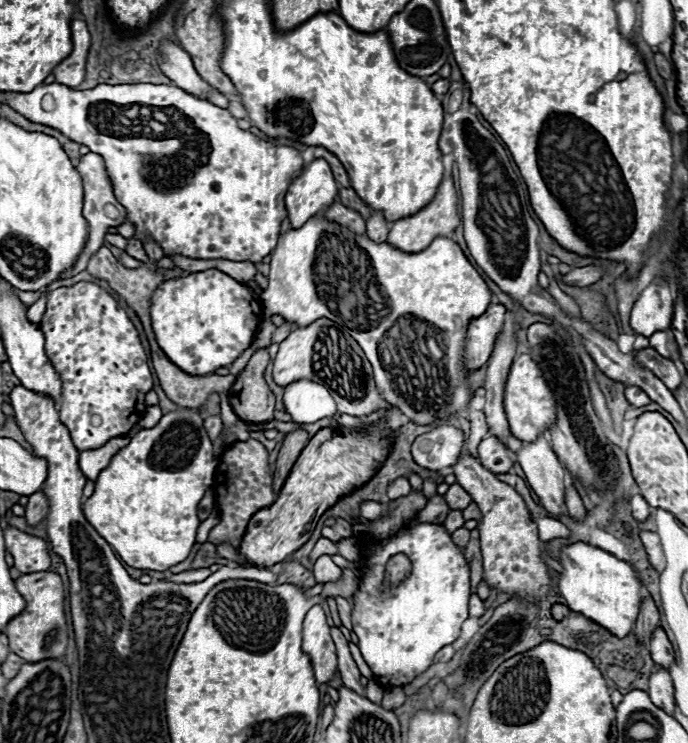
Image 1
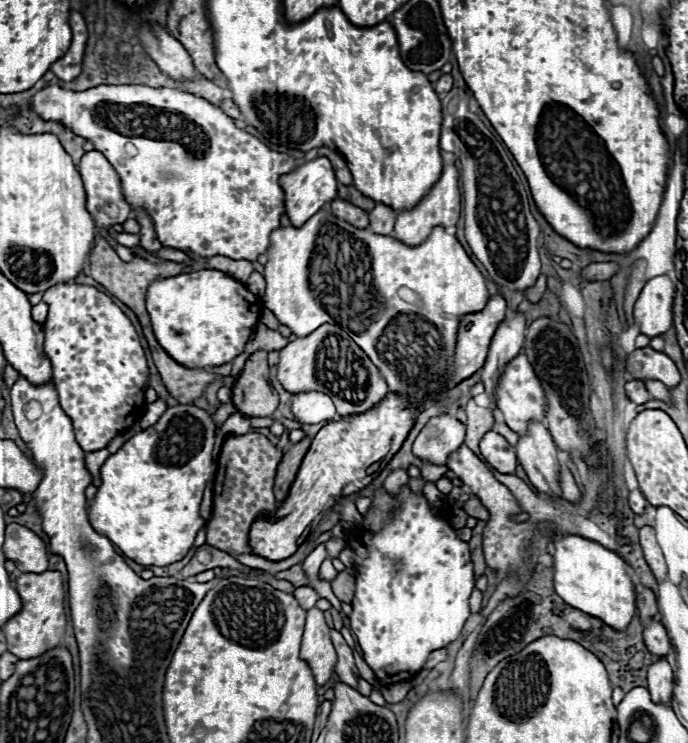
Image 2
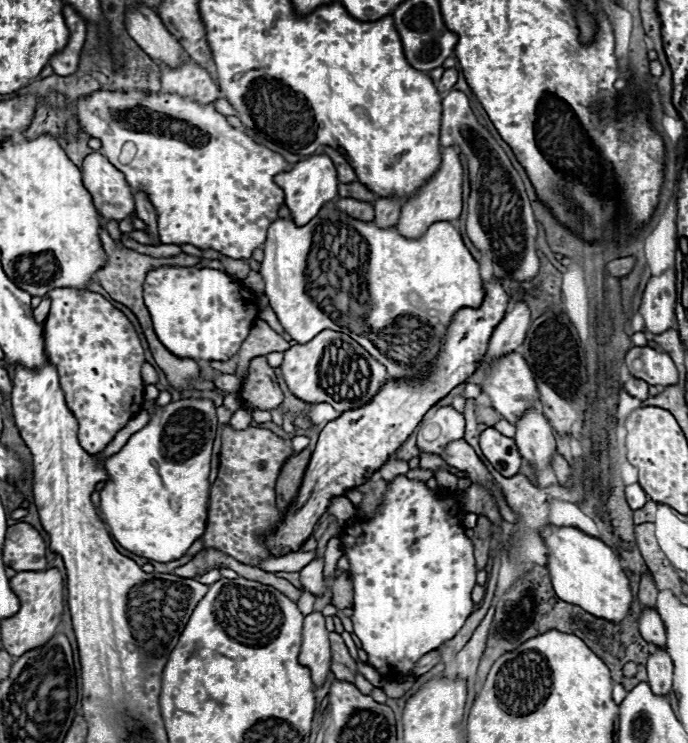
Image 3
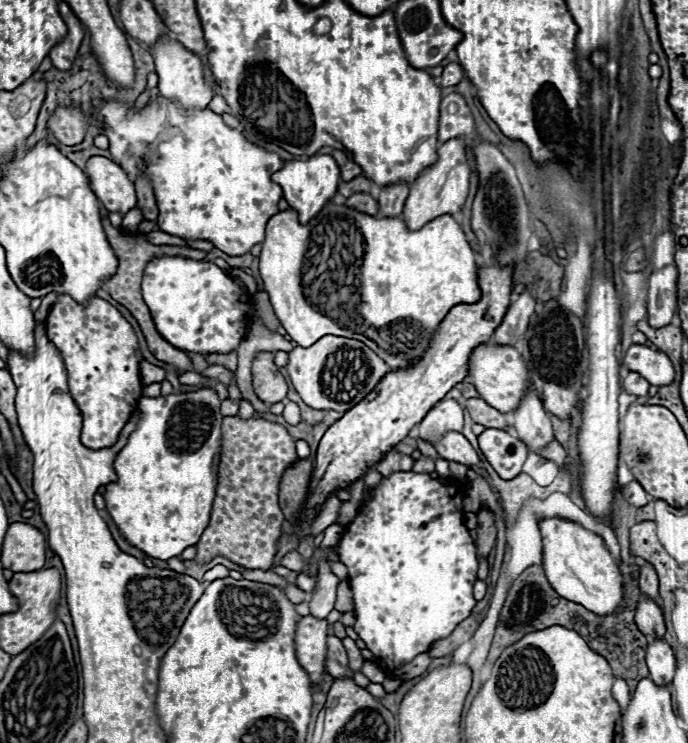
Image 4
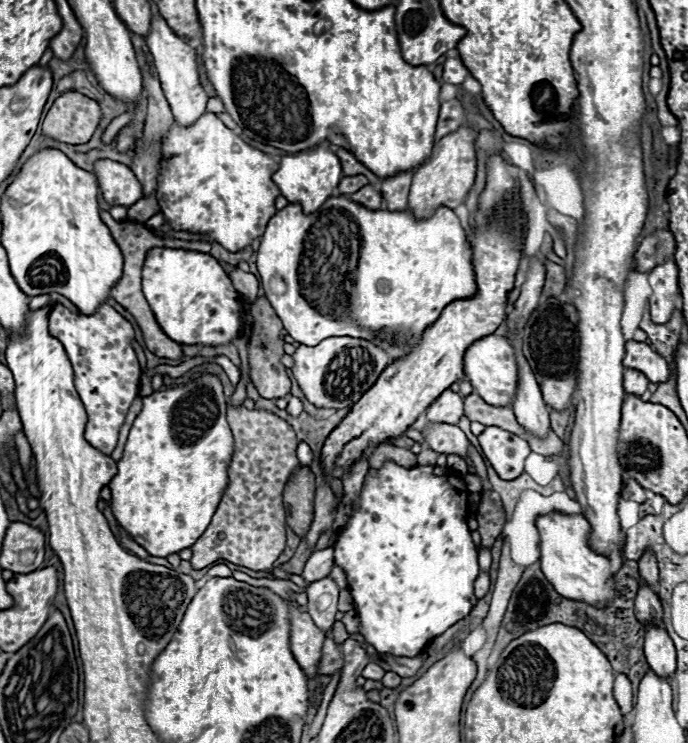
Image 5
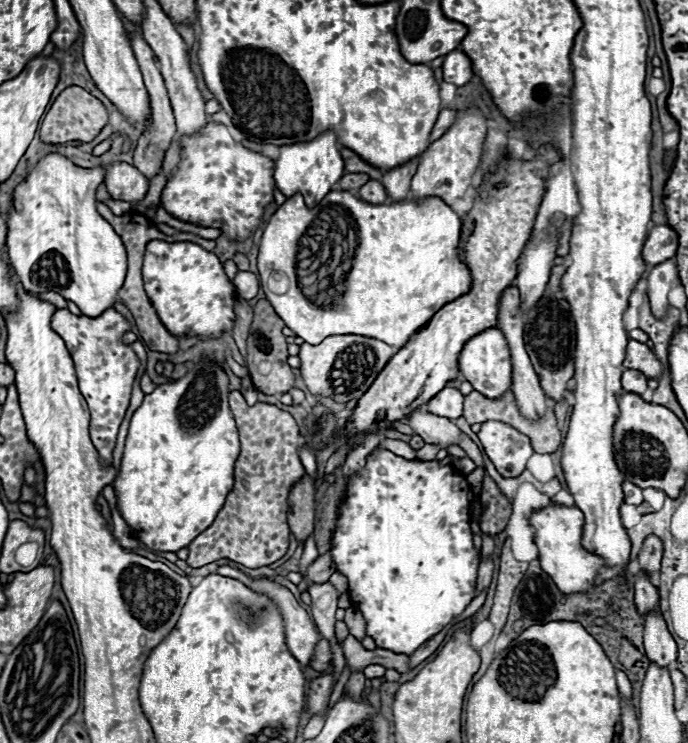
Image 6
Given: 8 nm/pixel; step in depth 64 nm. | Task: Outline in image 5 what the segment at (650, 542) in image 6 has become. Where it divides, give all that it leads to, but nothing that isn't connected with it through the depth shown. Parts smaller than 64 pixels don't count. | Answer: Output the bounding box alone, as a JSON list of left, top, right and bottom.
[638,552,658,588]

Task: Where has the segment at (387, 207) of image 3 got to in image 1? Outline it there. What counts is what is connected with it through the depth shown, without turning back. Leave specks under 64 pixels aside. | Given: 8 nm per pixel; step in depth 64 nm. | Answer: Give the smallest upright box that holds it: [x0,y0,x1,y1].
[366,212,390,244]

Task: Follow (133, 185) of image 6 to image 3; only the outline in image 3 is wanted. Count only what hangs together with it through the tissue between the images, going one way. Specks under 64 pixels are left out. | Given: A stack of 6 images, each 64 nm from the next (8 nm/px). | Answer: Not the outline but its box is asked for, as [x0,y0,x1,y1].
[82,152,134,220]

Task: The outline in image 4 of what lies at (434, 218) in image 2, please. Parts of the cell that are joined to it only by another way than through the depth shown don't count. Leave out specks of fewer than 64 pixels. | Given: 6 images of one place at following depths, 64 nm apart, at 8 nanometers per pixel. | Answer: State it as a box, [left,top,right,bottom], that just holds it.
[402,140,472,230]

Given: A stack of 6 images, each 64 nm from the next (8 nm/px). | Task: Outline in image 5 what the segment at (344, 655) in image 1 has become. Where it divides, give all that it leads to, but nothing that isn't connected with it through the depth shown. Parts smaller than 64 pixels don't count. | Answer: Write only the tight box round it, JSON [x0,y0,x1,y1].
[320,638,344,674]

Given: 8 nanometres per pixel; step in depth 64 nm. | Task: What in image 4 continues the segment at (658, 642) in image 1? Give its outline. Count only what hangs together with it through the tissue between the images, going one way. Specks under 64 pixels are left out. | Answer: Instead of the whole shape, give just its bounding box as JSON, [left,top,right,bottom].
[636,598,666,638]

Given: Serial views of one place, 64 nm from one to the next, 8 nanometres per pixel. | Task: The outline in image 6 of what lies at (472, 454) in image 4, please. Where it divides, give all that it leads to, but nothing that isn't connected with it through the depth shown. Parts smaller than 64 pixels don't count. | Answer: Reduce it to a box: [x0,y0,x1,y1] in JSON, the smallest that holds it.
[406,410,462,448]

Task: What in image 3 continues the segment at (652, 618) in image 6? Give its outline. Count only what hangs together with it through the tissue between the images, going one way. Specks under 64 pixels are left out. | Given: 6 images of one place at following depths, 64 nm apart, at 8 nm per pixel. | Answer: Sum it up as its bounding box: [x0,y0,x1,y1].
[648,648,672,696]

